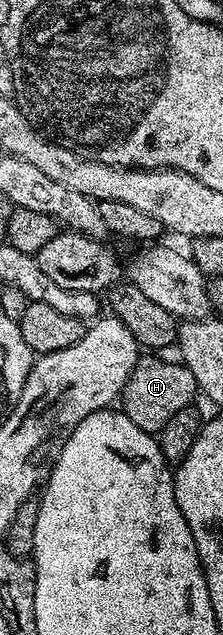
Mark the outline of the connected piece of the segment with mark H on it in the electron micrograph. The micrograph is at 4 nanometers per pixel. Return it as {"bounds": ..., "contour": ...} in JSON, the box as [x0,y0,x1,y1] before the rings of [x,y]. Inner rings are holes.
{"bounds":[119,357,198,435],"contour":[[[138,357],[133,363],[133,370],[121,392],[119,399],[120,409],[139,428],[148,434],[156,435],[175,416],[175,412],[186,409],[193,397],[198,397],[197,381],[195,376],[180,361],[168,362],[165,358]]]}

